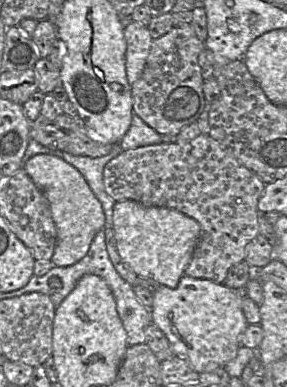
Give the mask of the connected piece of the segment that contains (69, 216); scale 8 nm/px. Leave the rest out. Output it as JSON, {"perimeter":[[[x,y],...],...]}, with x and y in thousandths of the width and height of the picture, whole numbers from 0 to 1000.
{"perimeter":[[[129,398],[80,424],[80,437],[150,499],[188,571],[199,625],[178,674],[195,690],[237,690],[300,661],[334,605],[366,587],[366,550],[293,455],[220,411]]]}

